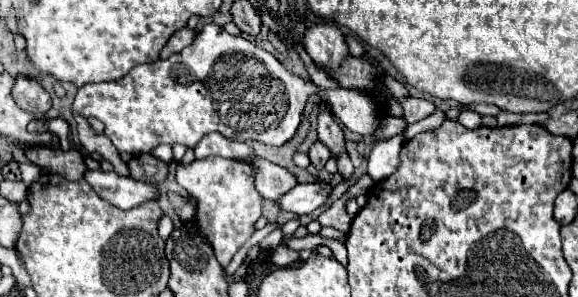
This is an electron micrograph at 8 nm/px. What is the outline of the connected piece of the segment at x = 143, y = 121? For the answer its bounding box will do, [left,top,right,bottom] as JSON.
[71,22,383,156]

